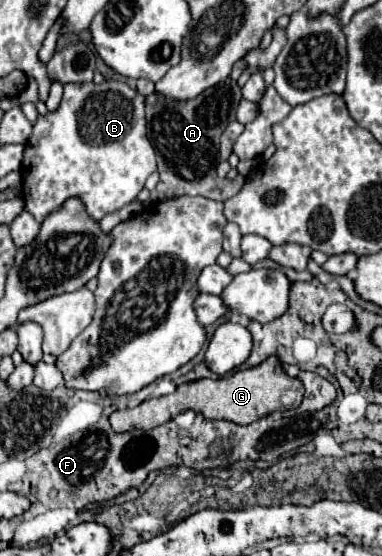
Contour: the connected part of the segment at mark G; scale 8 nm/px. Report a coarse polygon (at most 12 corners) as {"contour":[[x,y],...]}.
{"contour":[[276,357],[114,411],[112,429],[152,429],[192,409],[248,425],[298,407]]}

